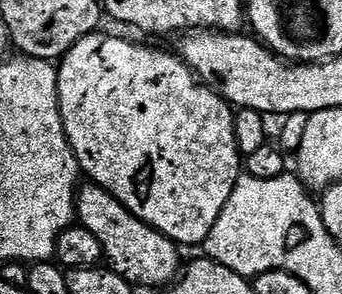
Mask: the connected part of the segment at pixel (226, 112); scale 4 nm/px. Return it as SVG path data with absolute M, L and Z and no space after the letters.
M101 34L83 37L57 67L61 120L77 164L98 187L107 189L135 217L174 243L204 244L243 174L243 156L235 141L234 108L209 87L199 85L180 54Z

